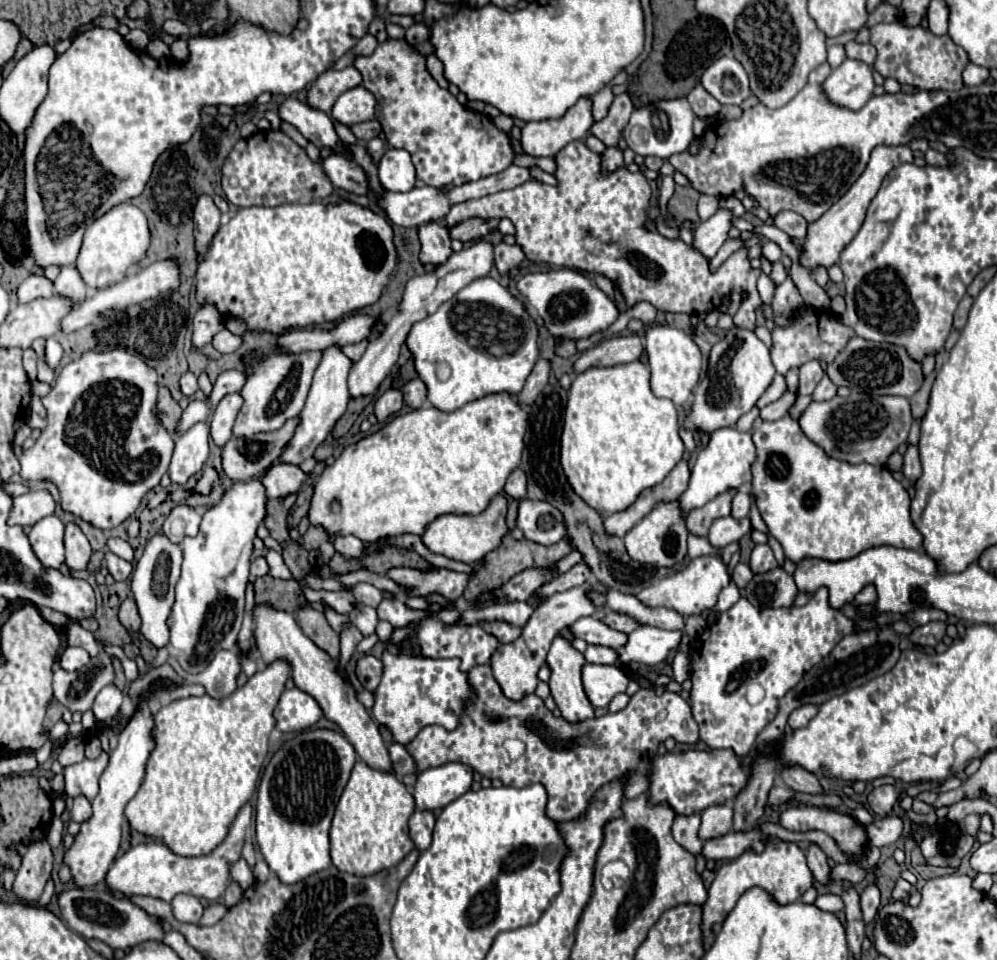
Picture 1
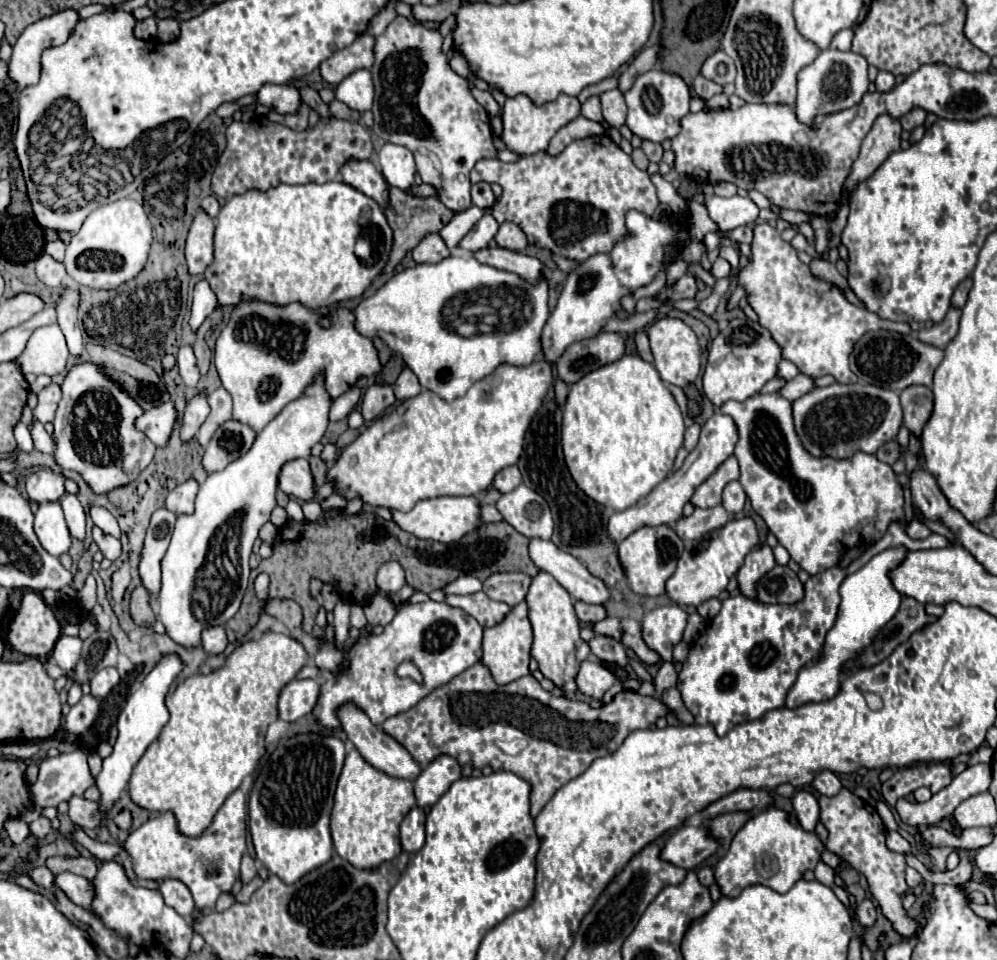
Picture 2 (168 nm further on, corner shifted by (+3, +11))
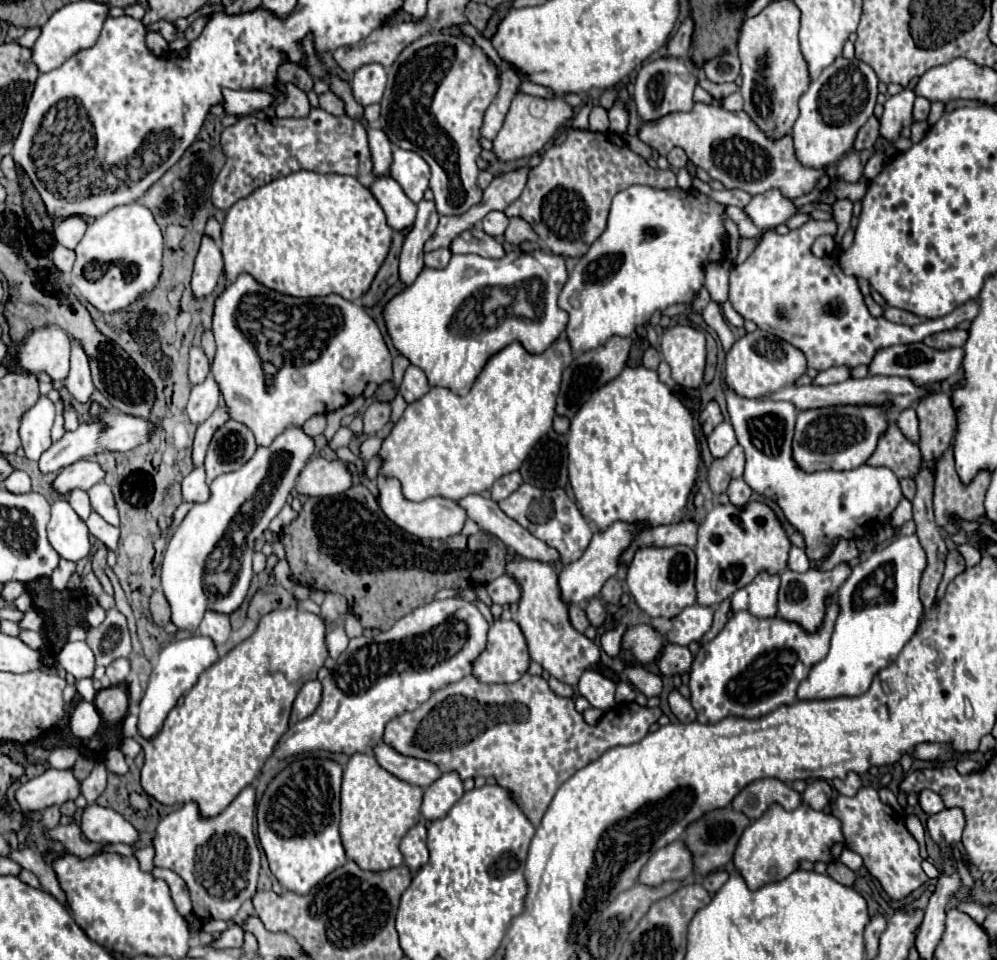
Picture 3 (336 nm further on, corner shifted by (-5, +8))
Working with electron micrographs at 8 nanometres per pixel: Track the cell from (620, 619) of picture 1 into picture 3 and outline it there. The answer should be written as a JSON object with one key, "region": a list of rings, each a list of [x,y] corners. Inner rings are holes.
{"region":[[[572,606],[568,608],[568,618],[570,618],[570,624],[578,630],[578,632],[584,632],[590,624],[588,624],[588,618],[584,616],[584,610],[580,606]]]}

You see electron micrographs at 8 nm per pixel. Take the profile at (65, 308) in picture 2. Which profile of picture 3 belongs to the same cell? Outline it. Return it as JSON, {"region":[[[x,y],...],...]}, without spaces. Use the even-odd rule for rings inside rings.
{"region":[[[72,340],[72,356],[70,356],[70,374],[66,378],[66,388],[72,394],[72,398],[76,402],[90,402],[92,394],[94,394],[94,384],[90,378],[90,368],[88,368],[88,356],[84,354],[84,350],[80,348],[80,344],[76,344],[76,340]]]}

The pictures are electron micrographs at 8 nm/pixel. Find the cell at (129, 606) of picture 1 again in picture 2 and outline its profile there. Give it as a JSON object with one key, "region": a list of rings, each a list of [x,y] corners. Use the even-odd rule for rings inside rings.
{"region":[[[136,587],[130,597],[130,617],[136,625],[152,627],[154,625],[154,613],[150,607],[150,595],[144,587]]]}

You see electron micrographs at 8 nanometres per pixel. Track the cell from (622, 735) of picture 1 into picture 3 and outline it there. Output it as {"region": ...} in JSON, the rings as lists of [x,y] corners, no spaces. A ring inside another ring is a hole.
{"region":[[[526,672],[512,684],[480,684],[472,674],[468,674],[462,680],[436,690],[428,702],[418,706],[414,712],[406,712],[390,720],[382,740],[404,756],[430,760],[442,772],[458,772],[460,780],[478,776],[488,778],[488,772],[492,772],[498,786],[506,788],[526,818],[538,826],[552,796],[564,784],[564,780],[572,776],[572,772],[588,766],[592,760],[598,760],[610,748],[642,740],[660,714],[660,708],[646,708],[638,706],[636,702],[628,702],[604,712],[600,722],[588,726],[582,714],[576,712],[572,698],[556,696],[542,676],[532,676]]]}

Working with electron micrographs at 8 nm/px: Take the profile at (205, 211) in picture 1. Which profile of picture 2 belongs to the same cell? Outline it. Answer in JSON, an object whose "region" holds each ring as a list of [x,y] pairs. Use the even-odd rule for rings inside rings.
{"region":[[[200,207],[186,239],[186,259],[190,275],[202,275],[204,269],[212,263],[212,235],[214,219]]]}

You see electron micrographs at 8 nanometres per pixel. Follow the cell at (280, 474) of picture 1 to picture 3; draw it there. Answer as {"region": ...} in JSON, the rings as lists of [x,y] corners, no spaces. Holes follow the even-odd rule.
{"region":[[[312,458],[298,476],[296,490],[304,496],[334,496],[352,486],[352,472],[344,460]]]}

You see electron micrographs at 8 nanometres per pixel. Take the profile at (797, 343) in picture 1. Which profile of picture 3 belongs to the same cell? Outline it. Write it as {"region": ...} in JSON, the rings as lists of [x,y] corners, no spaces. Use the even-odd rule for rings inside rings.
{"region":[[[808,220],[802,228],[790,230],[786,236],[768,230],[746,262],[730,270],[728,300],[734,310],[744,320],[752,320],[760,330],[772,330],[778,338],[800,348],[806,354],[810,368],[828,370],[840,364],[852,368],[870,364],[880,348],[922,342],[926,336],[952,330],[960,322],[972,322],[976,318],[978,304],[974,300],[942,318],[924,320],[918,326],[902,326],[886,318],[874,318],[866,308],[856,276],[844,274],[836,256],[828,254],[818,258],[812,254],[816,238],[822,235],[834,237],[836,233],[834,220]]]}

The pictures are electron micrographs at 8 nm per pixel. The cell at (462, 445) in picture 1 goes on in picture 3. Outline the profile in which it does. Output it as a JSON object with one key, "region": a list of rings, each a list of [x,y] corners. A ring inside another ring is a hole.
{"region":[[[558,338],[542,354],[530,354],[520,342],[512,342],[500,352],[492,354],[478,374],[472,390],[466,396],[456,396],[448,388],[434,386],[420,400],[408,404],[398,424],[392,428],[382,444],[380,456],[384,464],[380,472],[396,476],[402,482],[402,492],[408,500],[420,502],[430,496],[444,496],[460,500],[472,492],[488,490],[500,476],[522,466],[530,448],[552,428],[556,396],[562,372],[572,362],[572,346],[568,338]]]}

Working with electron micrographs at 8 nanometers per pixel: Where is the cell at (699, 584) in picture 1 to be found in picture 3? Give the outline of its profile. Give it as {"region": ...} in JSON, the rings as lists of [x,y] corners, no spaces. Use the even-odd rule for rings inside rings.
{"region":[[[750,500],[744,506],[714,506],[698,528],[696,602],[702,606],[718,606],[736,590],[748,586],[760,572],[780,574],[784,568],[788,568],[790,548],[792,542],[782,522],[776,518],[774,510],[764,502]]]}

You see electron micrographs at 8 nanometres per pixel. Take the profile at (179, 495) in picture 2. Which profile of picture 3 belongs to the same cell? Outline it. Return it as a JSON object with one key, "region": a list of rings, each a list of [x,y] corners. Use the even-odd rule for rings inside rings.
{"region":[[[194,468],[182,482],[182,492],[186,502],[204,502],[210,496],[210,488],[206,482],[204,468]]]}

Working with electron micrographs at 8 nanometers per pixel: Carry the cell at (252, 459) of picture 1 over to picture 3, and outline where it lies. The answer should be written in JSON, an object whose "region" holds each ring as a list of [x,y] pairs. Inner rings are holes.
{"region":[[[226,420],[212,436],[212,442],[206,452],[206,476],[208,482],[218,478],[220,474],[234,472],[242,468],[256,452],[256,442],[252,432],[236,422],[236,420]]]}

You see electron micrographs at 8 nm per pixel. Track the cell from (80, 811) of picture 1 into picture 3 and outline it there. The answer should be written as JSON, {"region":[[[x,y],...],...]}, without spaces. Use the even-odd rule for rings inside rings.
{"region":[[[88,806],[82,814],[82,834],[92,842],[106,844],[136,844],[140,840],[140,832],[124,820],[118,812],[102,806]]]}

